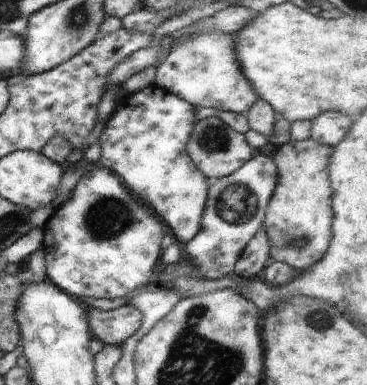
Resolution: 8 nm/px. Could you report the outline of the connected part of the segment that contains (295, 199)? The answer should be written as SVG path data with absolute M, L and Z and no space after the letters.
M311 138L303 141L291 140L287 144L276 146L272 152L271 157L278 172L277 183L266 207L263 227L270 242L272 261L284 262L299 272L308 270L318 260L322 260L332 240L332 186L328 178L328 160L332 152L333 146L323 145Z

